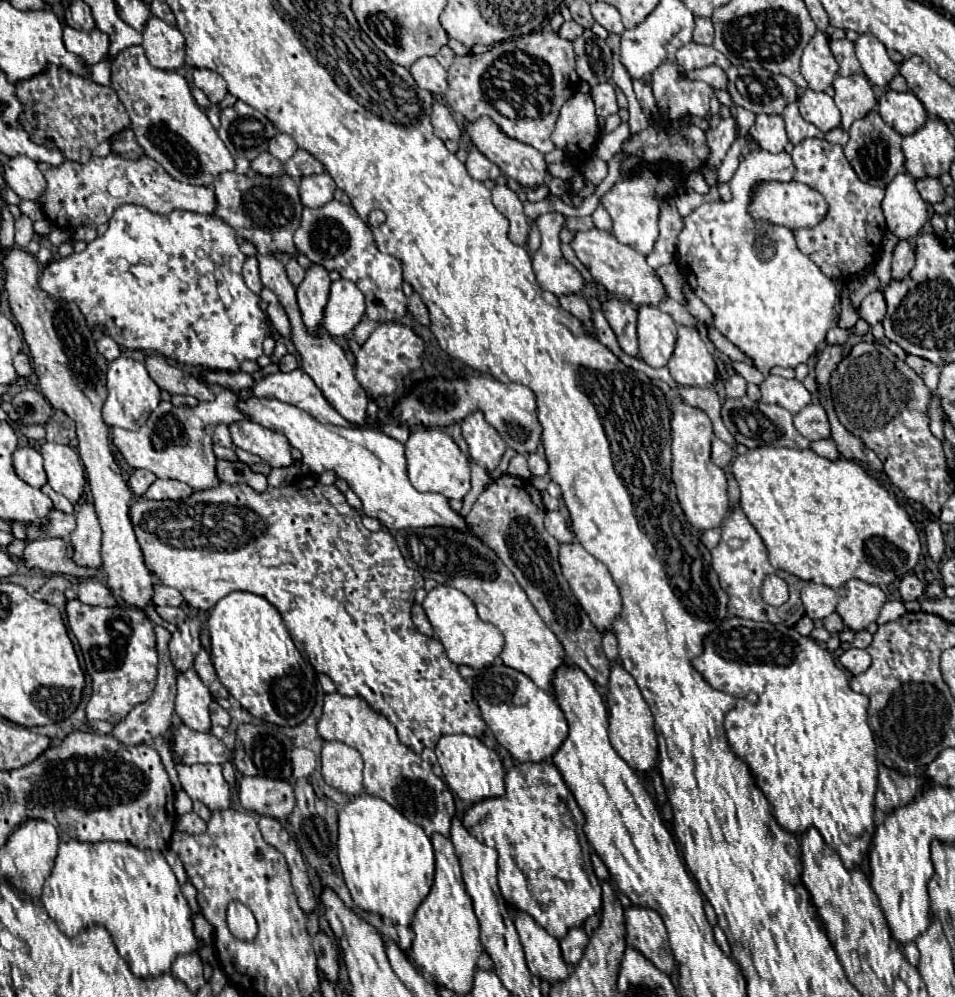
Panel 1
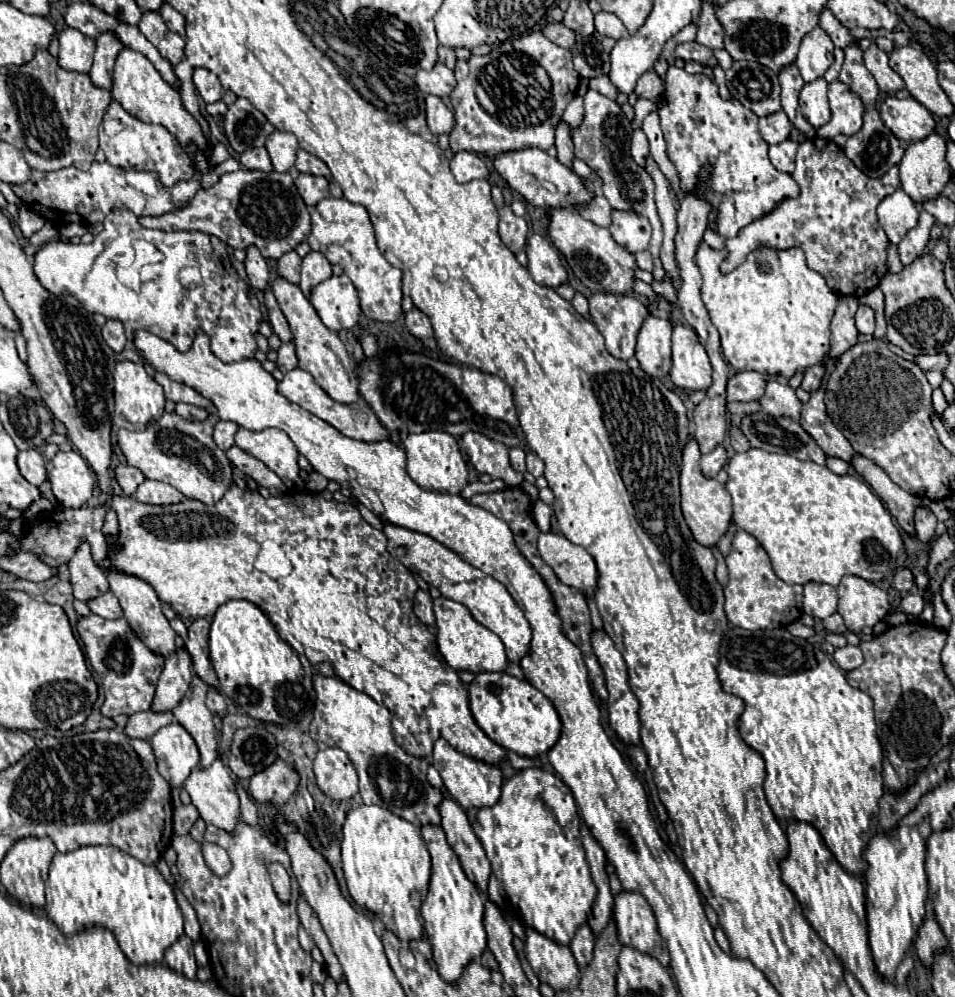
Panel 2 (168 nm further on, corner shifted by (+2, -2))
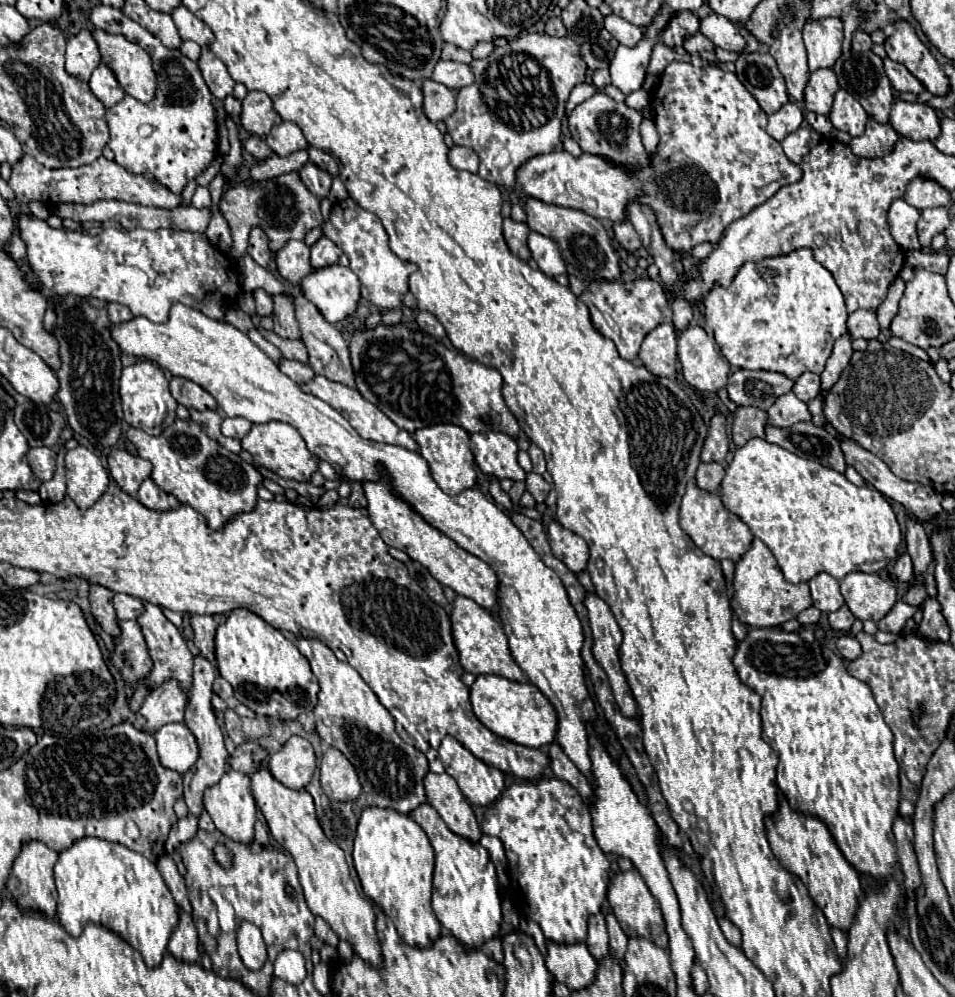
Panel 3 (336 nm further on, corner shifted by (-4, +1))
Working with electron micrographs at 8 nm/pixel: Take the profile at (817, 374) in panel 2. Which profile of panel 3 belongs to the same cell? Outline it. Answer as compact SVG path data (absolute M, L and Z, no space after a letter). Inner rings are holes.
M805 371L793 385L793 393L801 399L801 401L811 401L819 395L819 375Z

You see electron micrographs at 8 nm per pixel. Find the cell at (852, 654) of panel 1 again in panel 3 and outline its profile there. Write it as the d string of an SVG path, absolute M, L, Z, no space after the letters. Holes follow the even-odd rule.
M849 635L839 637L837 649L839 649L839 653L841 653L845 659L849 659L849 661L853 661L853 659L857 659L857 657L861 655L861 645L859 645L859 641L857 641L855 637L849 637Z

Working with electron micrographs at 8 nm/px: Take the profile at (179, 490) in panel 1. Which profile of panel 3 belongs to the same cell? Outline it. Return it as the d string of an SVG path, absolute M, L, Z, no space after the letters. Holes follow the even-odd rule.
M147 479L141 483L139 491L135 493L135 499L153 511L171 511L171 509L177 509L181 505L173 495L161 491L153 479Z

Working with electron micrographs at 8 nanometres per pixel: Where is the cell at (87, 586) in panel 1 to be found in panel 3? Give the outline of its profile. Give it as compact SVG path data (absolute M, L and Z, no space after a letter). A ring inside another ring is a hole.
M115 593L113 597L113 605L117 611L117 617L123 619L137 619L143 611L145 611L145 603L137 597L125 595L125 593Z

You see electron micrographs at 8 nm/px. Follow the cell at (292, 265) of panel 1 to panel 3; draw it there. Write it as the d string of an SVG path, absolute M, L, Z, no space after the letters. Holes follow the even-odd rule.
M287 241L275 253L275 263L281 277L293 285L299 285L313 269L309 263L309 247L303 241Z

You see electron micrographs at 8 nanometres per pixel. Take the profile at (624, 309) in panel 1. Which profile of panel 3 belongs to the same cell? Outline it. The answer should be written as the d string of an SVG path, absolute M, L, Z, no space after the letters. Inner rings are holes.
M635 279L635 281L629 281L629 283L623 283L623 281L591 281L587 285L587 289L579 295L579 299L589 307L593 327L603 337L611 339L615 343L619 355L623 359L627 359L627 361L633 361L637 357L639 345L641 345L641 341L645 339L645 335L649 331L653 331L657 325L661 325L665 321L671 321L671 307L669 307L667 295L665 295L663 287L655 279Z

